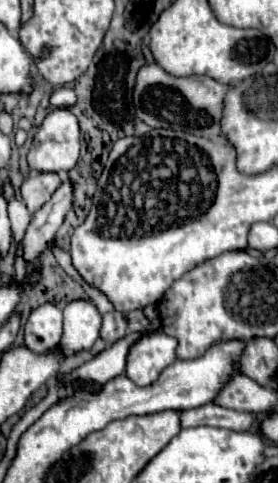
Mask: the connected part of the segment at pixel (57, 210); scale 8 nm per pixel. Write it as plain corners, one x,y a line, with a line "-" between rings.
64,181
56,189
52,199
48,203
44,203
42,209
32,215
32,221
30,221
24,241
22,241
26,263
34,263
40,257
40,253
46,247
50,247
50,241
54,239
56,231
60,229
66,213
70,211
70,205
72,205
72,183

